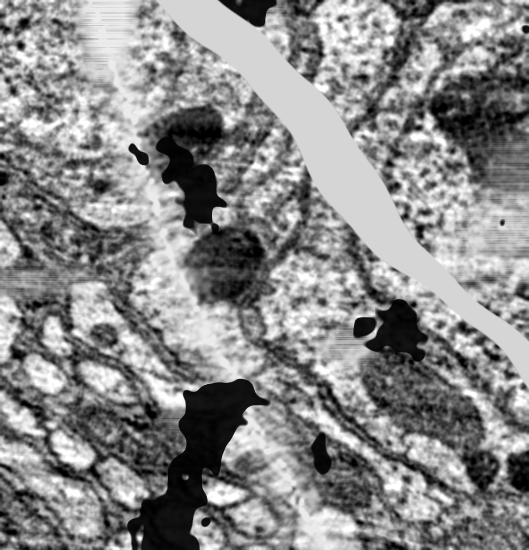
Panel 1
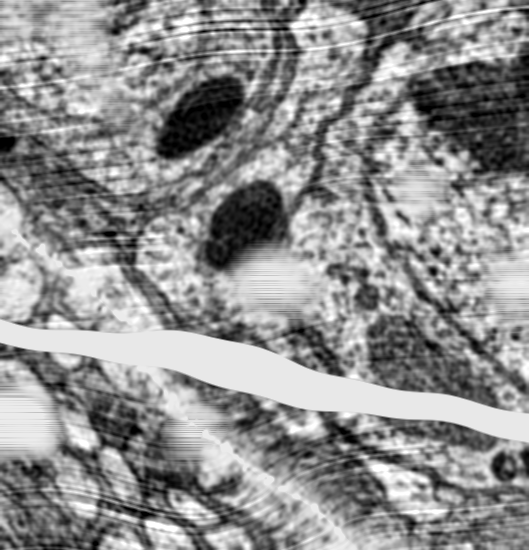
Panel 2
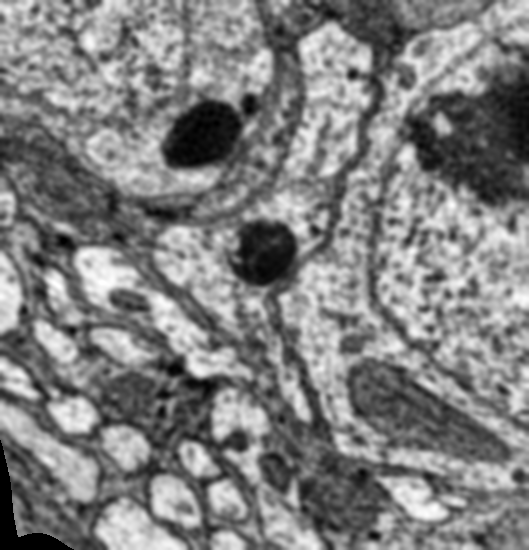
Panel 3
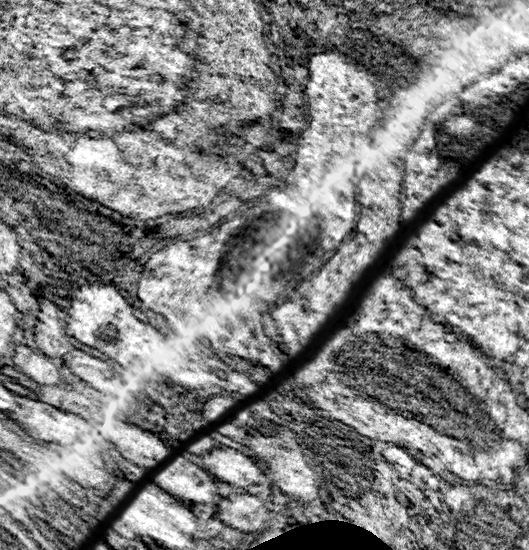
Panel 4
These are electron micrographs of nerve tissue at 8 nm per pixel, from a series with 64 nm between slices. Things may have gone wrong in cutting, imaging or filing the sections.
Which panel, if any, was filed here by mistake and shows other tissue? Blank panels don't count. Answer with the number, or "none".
none

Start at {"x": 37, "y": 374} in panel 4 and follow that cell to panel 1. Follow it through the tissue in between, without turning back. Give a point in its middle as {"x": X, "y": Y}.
{"x": 45, "y": 375}

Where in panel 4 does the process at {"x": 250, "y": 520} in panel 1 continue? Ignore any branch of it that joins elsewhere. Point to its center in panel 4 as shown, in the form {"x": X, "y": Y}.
{"x": 230, "y": 465}

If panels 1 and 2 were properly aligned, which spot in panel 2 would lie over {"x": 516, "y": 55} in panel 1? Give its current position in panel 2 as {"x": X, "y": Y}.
{"x": 507, "y": 47}

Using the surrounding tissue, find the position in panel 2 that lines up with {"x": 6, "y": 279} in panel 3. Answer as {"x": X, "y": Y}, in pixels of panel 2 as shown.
{"x": 22, "y": 280}

